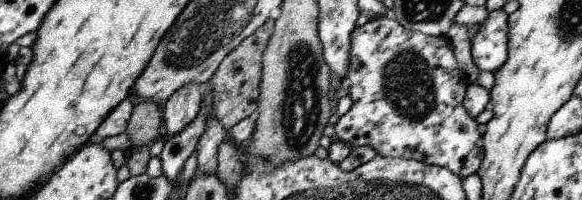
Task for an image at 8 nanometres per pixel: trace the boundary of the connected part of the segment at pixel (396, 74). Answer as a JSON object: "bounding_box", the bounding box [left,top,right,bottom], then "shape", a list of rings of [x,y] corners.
{"bounding_box":[334,16,483,179],"shape":[[[385,16],[369,19],[353,30],[348,71],[340,81],[353,104],[334,124],[335,139],[351,148],[363,145],[373,147],[382,157],[415,159],[428,165],[445,167],[460,179],[477,172],[483,158],[482,133],[477,130],[475,118],[464,107],[469,82],[455,60],[447,36],[436,37],[412,31]]]}

